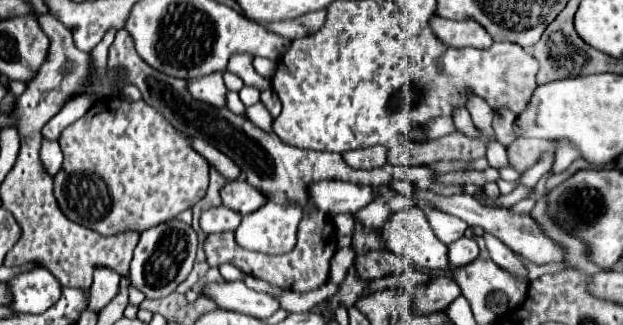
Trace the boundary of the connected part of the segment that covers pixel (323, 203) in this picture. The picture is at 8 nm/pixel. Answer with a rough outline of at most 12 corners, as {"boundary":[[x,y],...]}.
{"boundary":[[344,181],[310,187],[328,215],[356,213],[374,199],[374,187]]}

